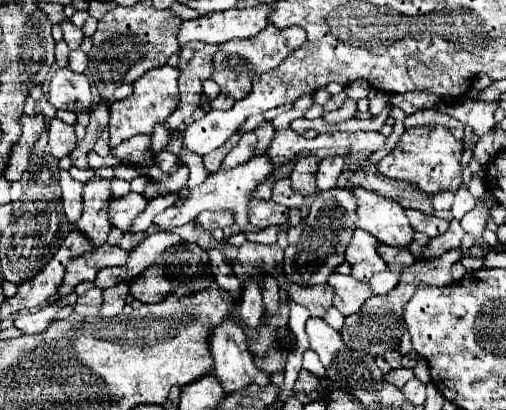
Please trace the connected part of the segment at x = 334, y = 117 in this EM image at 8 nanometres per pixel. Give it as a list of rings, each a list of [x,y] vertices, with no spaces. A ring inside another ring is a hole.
[[[347,98],[340,109],[324,113],[324,119],[331,124],[340,123],[354,117],[357,112],[357,103]]]

